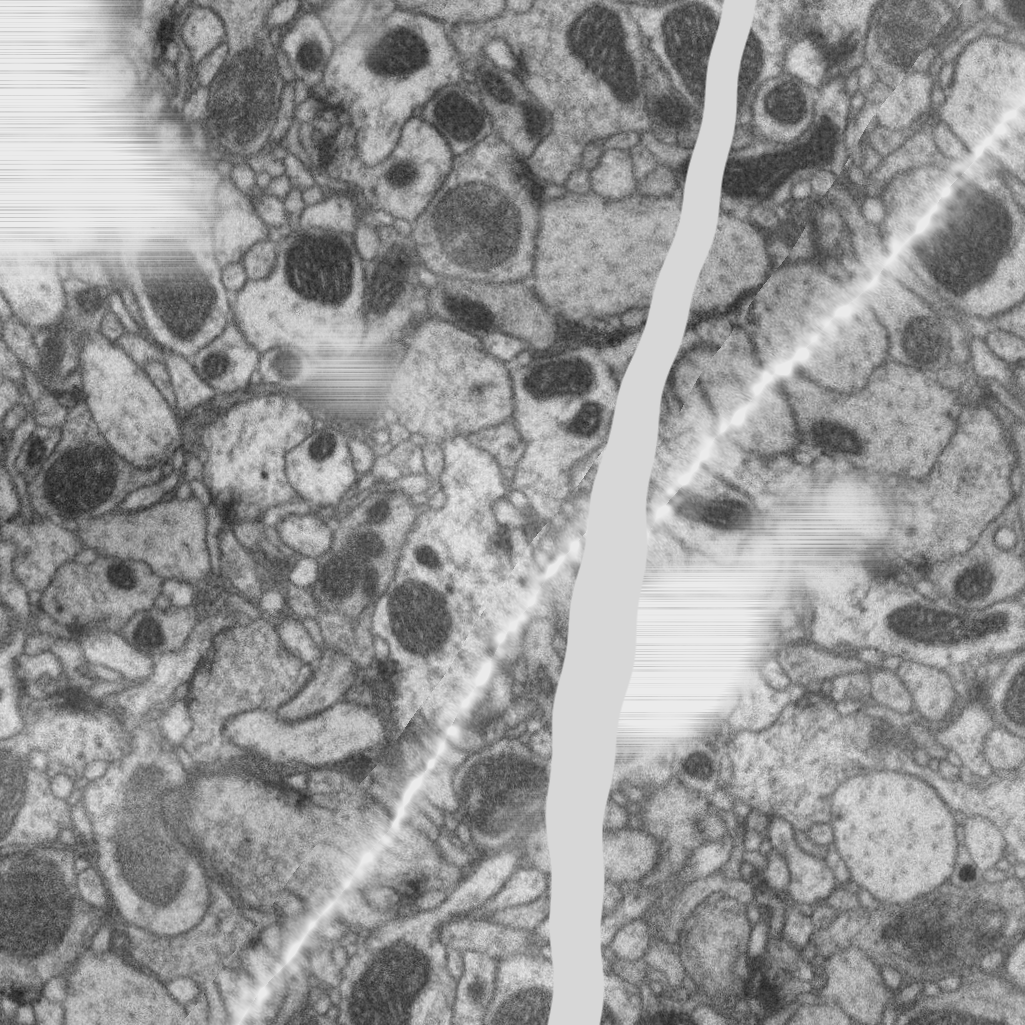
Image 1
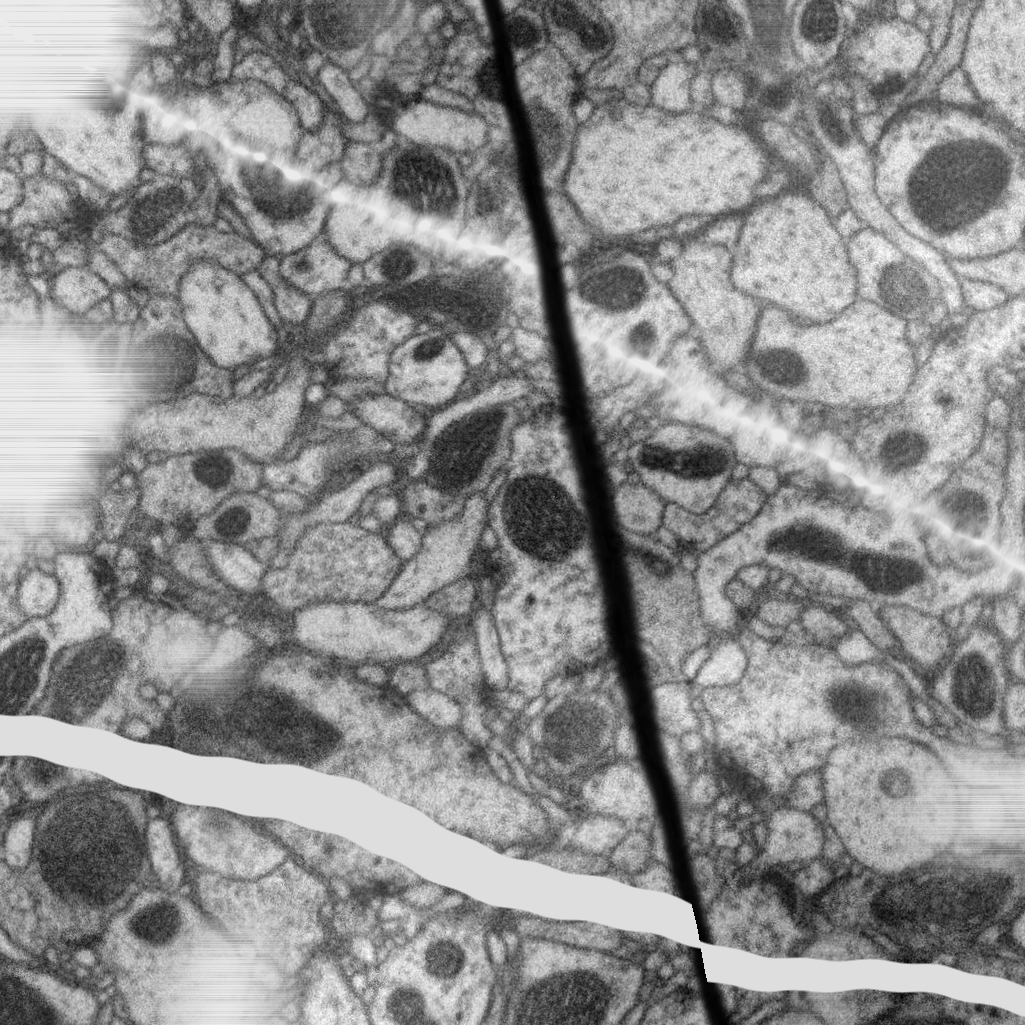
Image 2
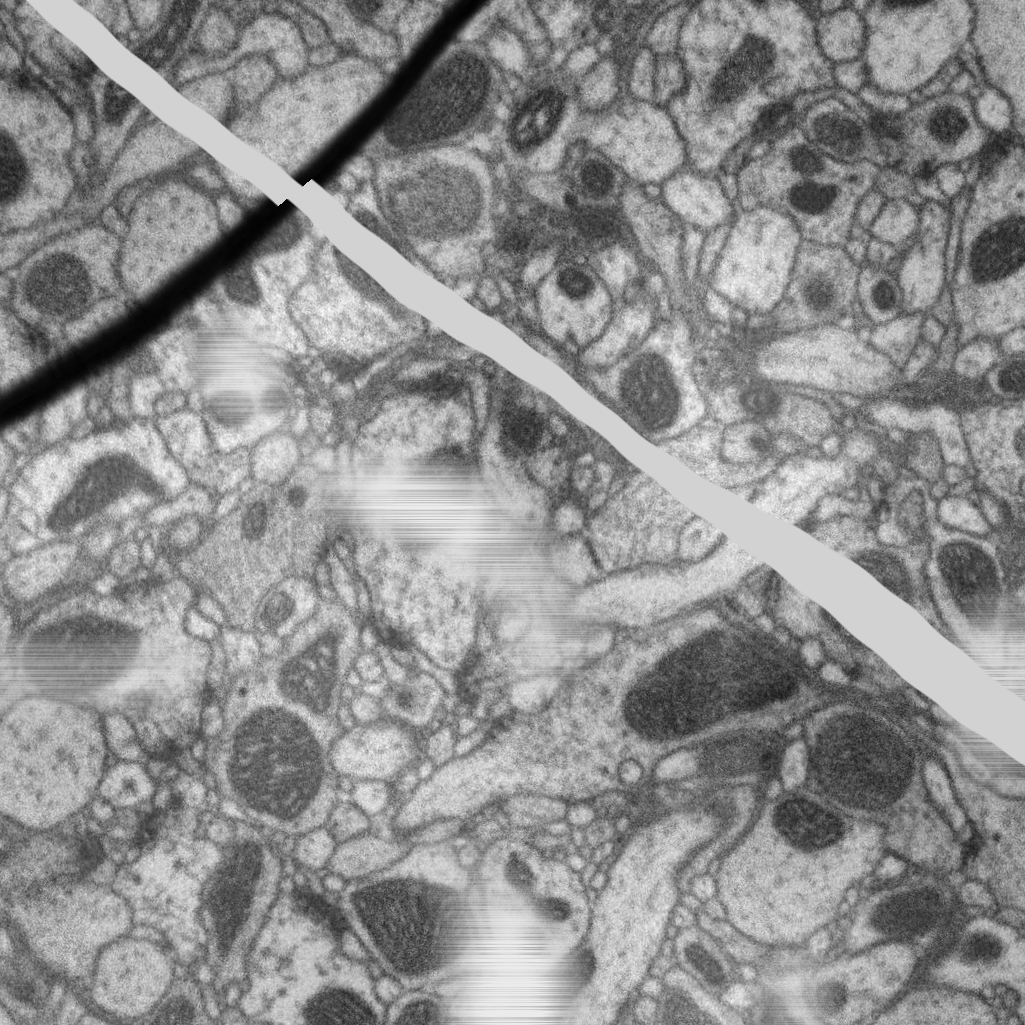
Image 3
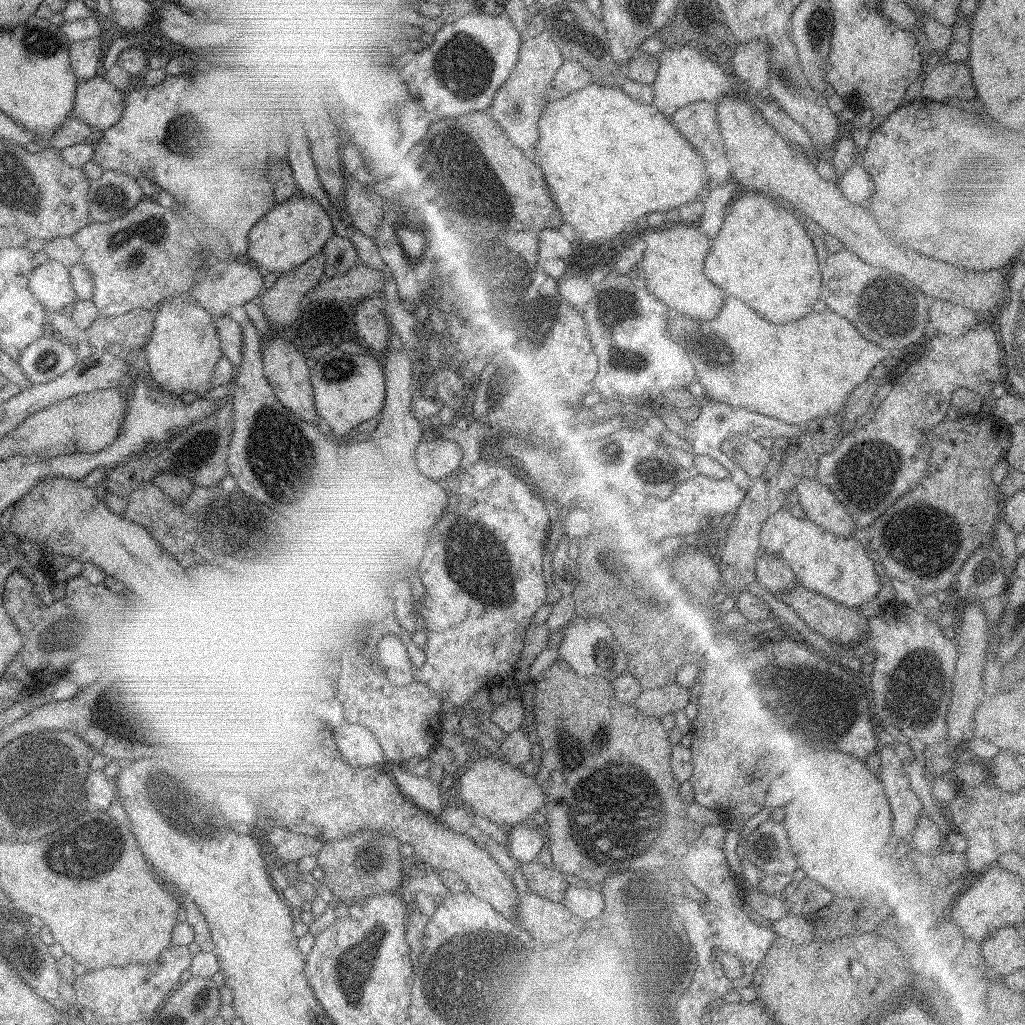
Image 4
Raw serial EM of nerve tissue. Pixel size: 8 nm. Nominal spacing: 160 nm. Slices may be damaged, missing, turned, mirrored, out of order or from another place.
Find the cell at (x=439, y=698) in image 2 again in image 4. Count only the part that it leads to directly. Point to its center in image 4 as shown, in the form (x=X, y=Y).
(x=357, y=744)

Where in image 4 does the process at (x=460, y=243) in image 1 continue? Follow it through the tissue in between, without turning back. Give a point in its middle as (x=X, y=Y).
(x=517, y=107)

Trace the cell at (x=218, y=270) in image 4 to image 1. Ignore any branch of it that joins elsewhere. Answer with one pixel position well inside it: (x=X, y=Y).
(x=228, y=364)

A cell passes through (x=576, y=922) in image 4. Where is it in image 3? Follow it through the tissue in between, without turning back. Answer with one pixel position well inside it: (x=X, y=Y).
(x=362, y=855)

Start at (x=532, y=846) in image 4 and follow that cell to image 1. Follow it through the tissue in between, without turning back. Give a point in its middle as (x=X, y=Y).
(x=527, y=884)

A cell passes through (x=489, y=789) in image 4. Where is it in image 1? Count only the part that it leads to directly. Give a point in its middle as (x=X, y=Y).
(x=624, y=856)

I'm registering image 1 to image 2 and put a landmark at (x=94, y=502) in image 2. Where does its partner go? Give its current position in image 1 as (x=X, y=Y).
(x=12, y=608)

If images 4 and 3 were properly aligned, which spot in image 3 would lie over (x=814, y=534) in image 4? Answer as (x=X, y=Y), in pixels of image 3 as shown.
(x=67, y=461)

